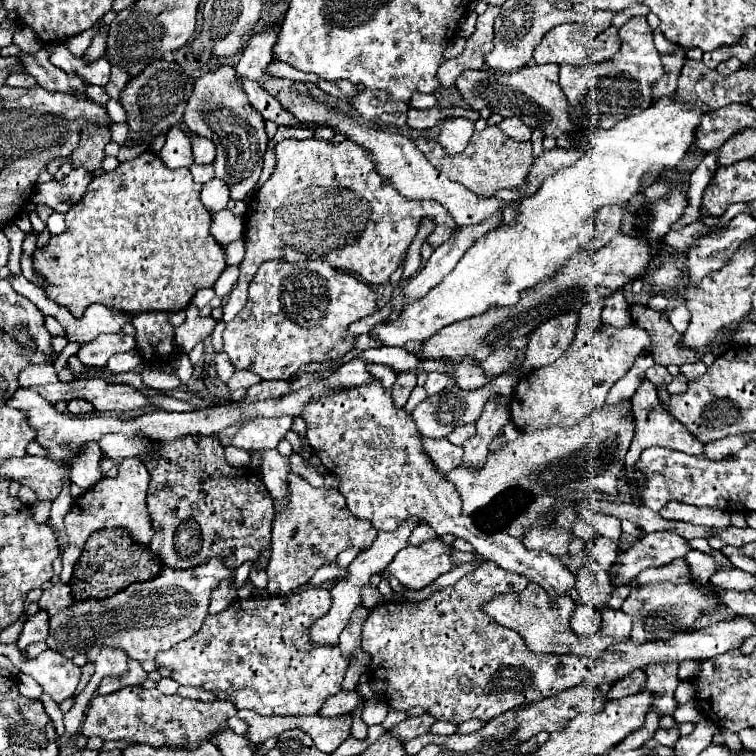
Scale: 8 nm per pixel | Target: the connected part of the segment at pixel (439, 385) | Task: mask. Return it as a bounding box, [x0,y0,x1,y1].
[423,372,455,396]

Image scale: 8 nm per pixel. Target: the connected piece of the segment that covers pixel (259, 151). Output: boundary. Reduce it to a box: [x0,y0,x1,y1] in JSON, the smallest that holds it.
[183,64,267,200]

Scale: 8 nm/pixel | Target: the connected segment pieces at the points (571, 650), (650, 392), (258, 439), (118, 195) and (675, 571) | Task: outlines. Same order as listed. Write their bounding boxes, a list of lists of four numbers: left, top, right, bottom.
[[483,584,611,656],[625,380,703,506],[231,416,293,450],[33,152,225,316],[635,558,691,584]]

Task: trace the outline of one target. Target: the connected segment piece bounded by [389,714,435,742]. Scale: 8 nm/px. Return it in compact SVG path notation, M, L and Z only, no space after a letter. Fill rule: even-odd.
M423 714L419 718L407 718L405 722L395 724L389 730L389 734L391 734L391 738L395 738L399 742L409 742L421 734L427 734L433 722L435 722L435 718L431 714Z

